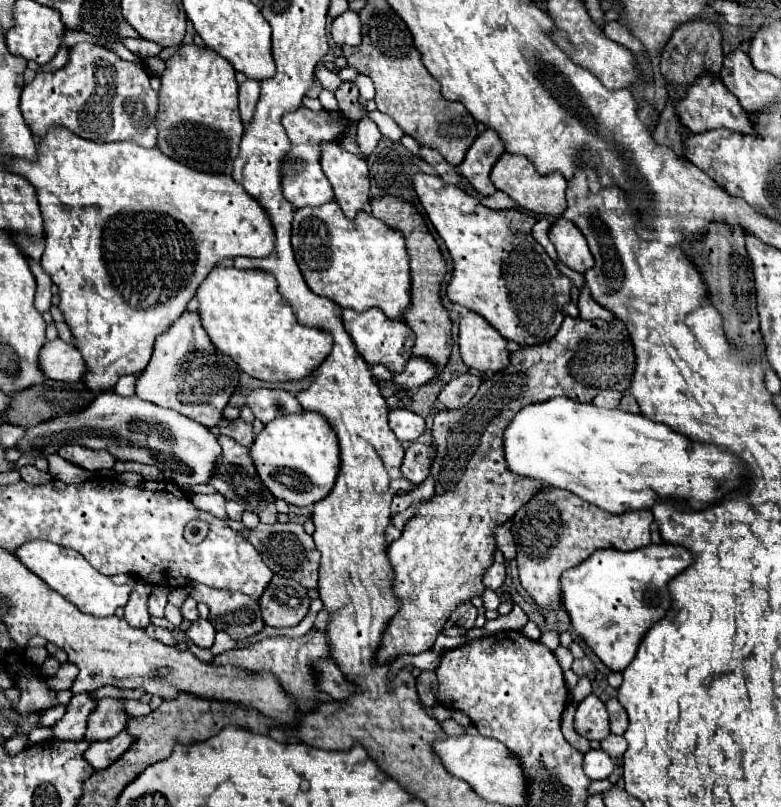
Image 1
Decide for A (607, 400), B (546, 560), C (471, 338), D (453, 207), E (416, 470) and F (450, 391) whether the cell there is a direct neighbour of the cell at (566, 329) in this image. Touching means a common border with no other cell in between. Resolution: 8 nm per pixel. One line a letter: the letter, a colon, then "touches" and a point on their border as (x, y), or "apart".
A: touches (606, 389)
B: touches (524, 503)
C: touches (506, 365)
D: touches (548, 339)
E: touches (434, 457)
F: touches (470, 399)

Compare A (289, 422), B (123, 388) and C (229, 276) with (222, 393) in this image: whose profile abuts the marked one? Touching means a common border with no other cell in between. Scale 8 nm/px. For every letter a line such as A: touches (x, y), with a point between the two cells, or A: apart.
A: apart
B: touches (135, 385)
C: touches (214, 345)

